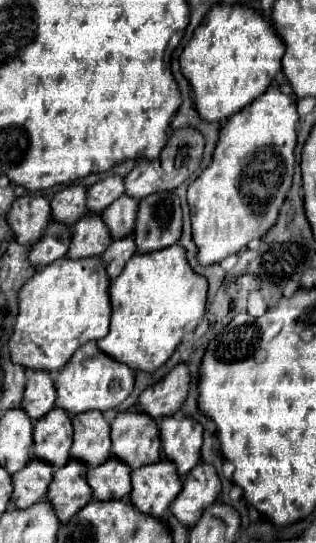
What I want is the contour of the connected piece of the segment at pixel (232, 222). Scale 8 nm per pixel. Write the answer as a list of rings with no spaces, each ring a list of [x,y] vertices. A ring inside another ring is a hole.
[[[272,84],[260,98],[228,118],[228,122],[222,126],[212,164],[188,186],[192,240],[198,246],[196,258],[200,266],[210,266],[222,262],[226,256],[238,254],[242,248],[248,246],[250,240],[266,236],[266,232],[276,224],[280,206],[292,184],[296,124],[298,112],[294,98],[282,94],[280,88]]]

